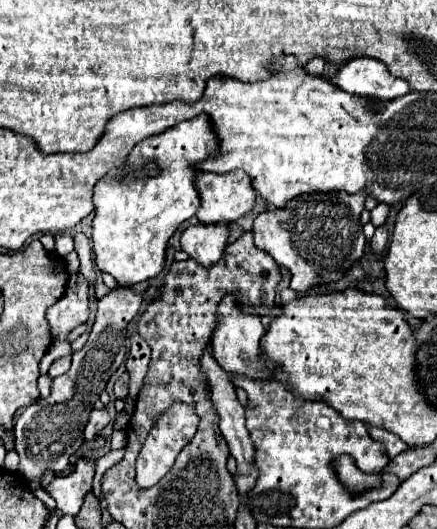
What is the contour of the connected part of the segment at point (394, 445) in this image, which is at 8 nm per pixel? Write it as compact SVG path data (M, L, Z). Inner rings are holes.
M368 425L368 433L370 433L372 439L380 441L380 443L386 447L388 457L394 457L396 453L402 453L402 451L406 449L406 443L404 443L398 435L394 435L394 433L390 433L390 431L384 431L384 429L380 429L380 427Z

